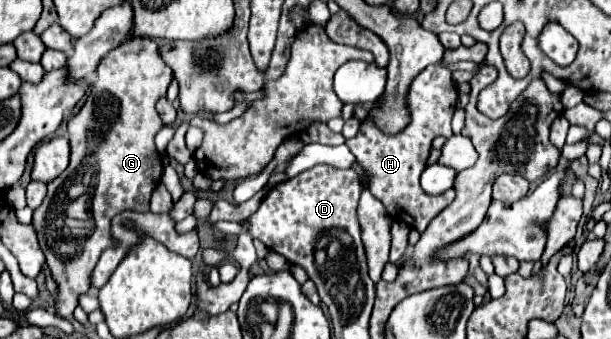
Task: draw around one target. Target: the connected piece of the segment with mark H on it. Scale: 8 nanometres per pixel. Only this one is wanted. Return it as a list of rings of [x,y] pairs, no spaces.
[[[434,64],[424,68],[410,84],[408,92],[410,110],[412,110],[412,122],[396,136],[386,136],[380,130],[366,126],[366,120],[360,124],[360,130],[354,138],[346,140],[346,146],[356,156],[358,164],[368,174],[368,188],[370,192],[386,206],[388,214],[394,220],[400,220],[408,224],[410,228],[416,228],[418,232],[424,232],[424,228],[430,224],[432,218],[436,218],[450,202],[454,200],[454,188],[440,194],[430,196],[420,188],[420,174],[426,168],[426,158],[432,148],[432,140],[436,136],[452,136],[450,120],[456,108],[458,92],[454,88],[450,70]]]

